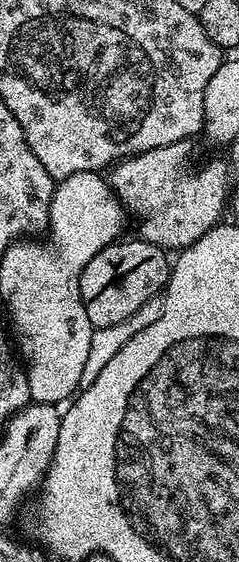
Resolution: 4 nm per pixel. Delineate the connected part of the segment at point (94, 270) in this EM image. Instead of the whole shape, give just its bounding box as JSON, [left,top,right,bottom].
[81,239,171,329]

